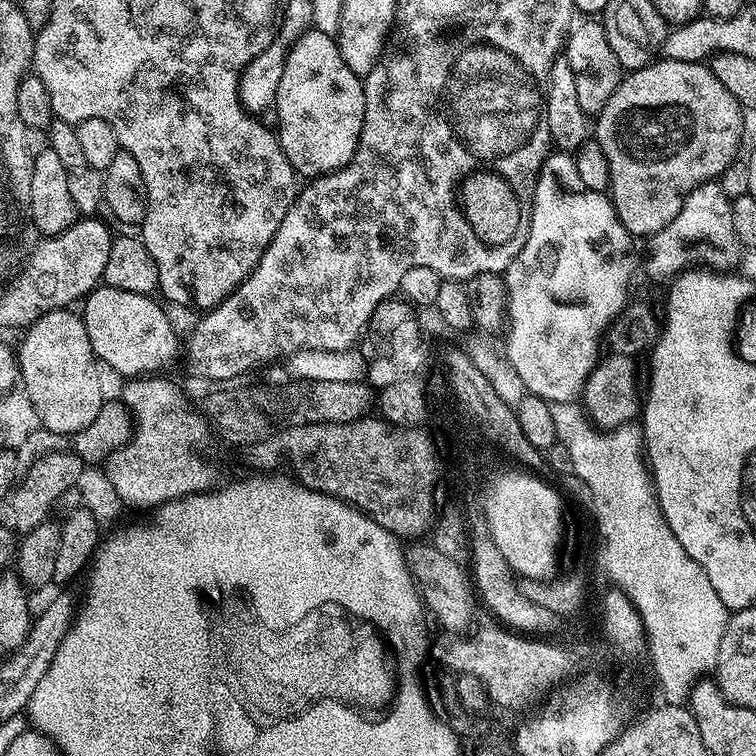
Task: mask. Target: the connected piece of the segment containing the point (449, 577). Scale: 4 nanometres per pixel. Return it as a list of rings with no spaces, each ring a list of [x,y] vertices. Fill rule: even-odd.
[[[432,542],[413,543],[407,549],[406,555],[412,577],[416,579],[420,594],[424,598],[425,609],[431,615],[432,612],[436,615],[437,622],[446,631],[456,632],[452,634],[467,633],[473,627],[472,615],[476,612],[476,604],[478,608],[478,600],[474,595],[474,584],[465,565],[454,562],[454,558],[450,558],[447,554],[442,554],[442,550],[438,550]]]

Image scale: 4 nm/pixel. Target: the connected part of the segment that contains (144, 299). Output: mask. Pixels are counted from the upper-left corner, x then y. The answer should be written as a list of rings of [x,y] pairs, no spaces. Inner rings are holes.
[[[97,286],[83,297],[82,319],[86,326],[86,334],[90,338],[92,352],[105,369],[113,368],[120,378],[135,378],[143,374],[159,373],[160,367],[170,363],[172,355],[176,352],[176,332],[172,329],[167,314],[154,301],[152,296],[130,294],[107,286]]]

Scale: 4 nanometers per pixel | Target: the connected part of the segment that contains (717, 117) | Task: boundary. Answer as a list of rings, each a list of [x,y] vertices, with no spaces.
[[[660,58],[647,64],[645,68],[629,71],[621,79],[618,90],[614,90],[614,94],[610,94],[606,106],[595,117],[594,139],[602,146],[602,154],[606,154],[606,162],[610,162],[610,199],[612,205],[622,222],[622,226],[626,226],[626,230],[632,237],[647,238],[658,230],[662,230],[662,226],[670,226],[670,222],[674,222],[678,210],[682,210],[682,202],[686,202],[688,195],[698,186],[715,181],[722,174],[722,170],[726,170],[726,166],[730,166],[730,162],[737,159],[739,152],[736,151],[740,148],[740,135],[744,132],[743,115],[745,116],[745,113],[742,111],[740,103],[734,98],[734,94],[730,94],[730,90],[726,90],[726,86],[722,86],[722,82],[718,82],[718,78],[714,78],[711,67],[704,62],[695,64],[694,62],[674,62]]]

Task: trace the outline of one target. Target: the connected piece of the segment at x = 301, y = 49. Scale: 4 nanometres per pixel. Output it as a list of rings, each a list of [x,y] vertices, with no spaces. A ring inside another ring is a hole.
[[[316,26],[301,31],[287,49],[285,69],[278,82],[275,112],[280,119],[280,149],[286,154],[293,172],[301,177],[315,178],[327,172],[337,172],[354,158],[356,147],[360,145],[360,131],[364,121],[364,82],[354,74],[354,70],[350,70],[350,66],[346,66],[346,62],[342,62],[339,43],[333,37],[331,40],[326,33],[319,32]]]

